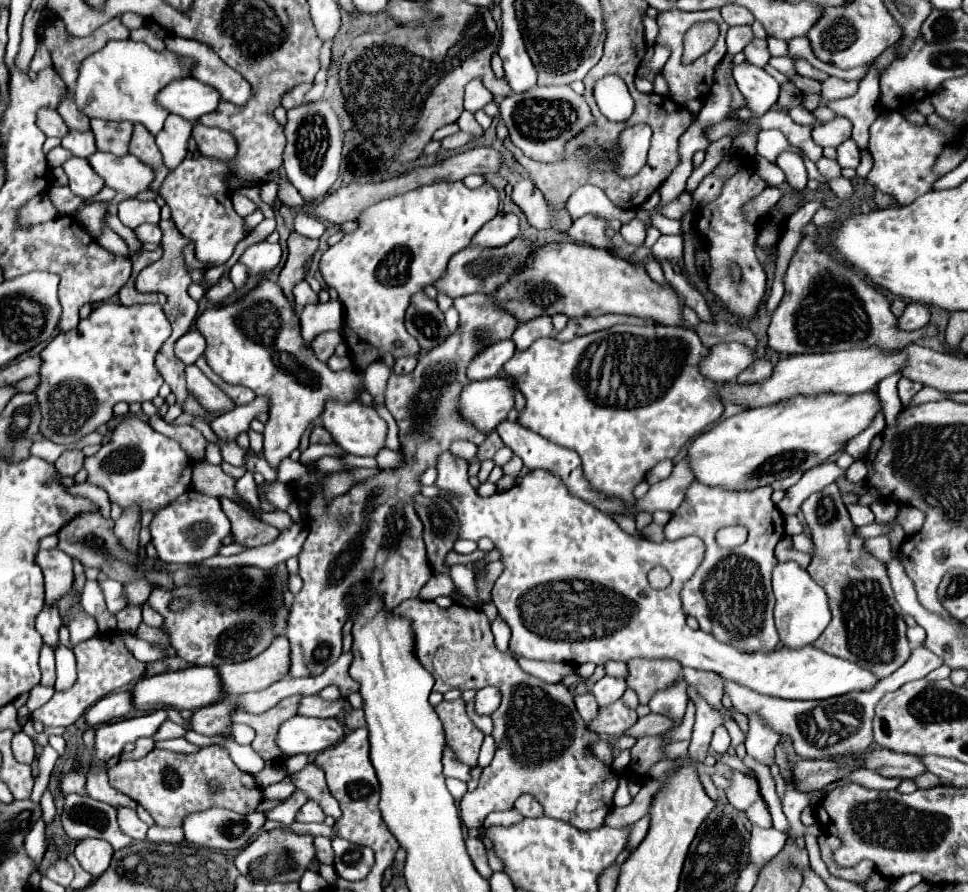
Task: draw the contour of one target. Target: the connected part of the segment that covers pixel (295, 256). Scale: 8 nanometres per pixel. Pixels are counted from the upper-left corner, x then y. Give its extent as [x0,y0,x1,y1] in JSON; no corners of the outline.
[278,232,318,302]

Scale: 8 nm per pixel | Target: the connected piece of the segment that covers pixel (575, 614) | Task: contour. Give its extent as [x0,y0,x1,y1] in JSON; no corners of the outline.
[436,452,878,700]

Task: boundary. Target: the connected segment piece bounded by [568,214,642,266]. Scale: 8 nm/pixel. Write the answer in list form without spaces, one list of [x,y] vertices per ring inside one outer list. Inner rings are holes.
[[[586,214],[586,216],[578,218],[578,220],[574,220],[574,224],[572,224],[570,230],[568,230],[568,236],[570,236],[572,240],[580,242],[580,244],[592,244],[592,246],[596,246],[596,248],[608,250],[608,252],[612,252],[616,258],[622,258],[622,260],[626,260],[626,262],[630,262],[630,264],[634,264],[634,266],[642,266],[642,262],[640,262],[638,258],[634,258],[632,254],[624,254],[624,252],[620,252],[620,250],[614,246],[612,238],[606,234],[608,224],[610,224],[608,218],[600,218],[600,216],[594,216],[594,214]]]

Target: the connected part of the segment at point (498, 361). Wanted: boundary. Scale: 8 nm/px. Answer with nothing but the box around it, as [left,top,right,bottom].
[466,340,514,380]

